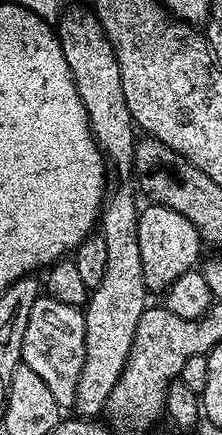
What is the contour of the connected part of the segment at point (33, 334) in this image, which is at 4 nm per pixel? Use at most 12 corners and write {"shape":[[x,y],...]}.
{"shape":[[42,296],[22,363],[62,408],[76,403],[85,315]]}

